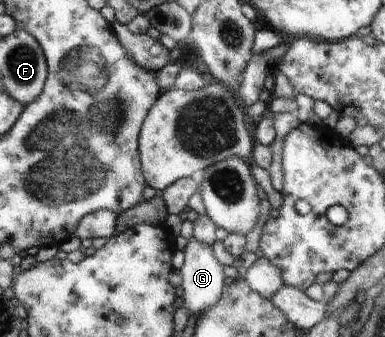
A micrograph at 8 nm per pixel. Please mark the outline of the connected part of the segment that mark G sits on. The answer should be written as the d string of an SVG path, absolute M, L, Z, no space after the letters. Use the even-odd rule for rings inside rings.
M194 237L184 249L184 263L179 270L182 277L182 301L190 315L202 315L219 301L223 289L223 266L215 259L212 246Z

